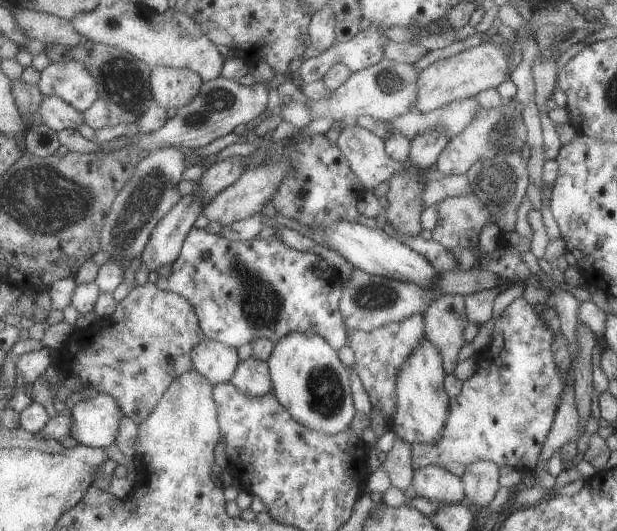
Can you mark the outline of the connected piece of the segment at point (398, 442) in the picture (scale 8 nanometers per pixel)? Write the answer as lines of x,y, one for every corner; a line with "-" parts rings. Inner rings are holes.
394,434
393,445
385,454
381,463
382,469
389,477
392,487
397,487
401,492
411,487
413,467
411,466
411,444

